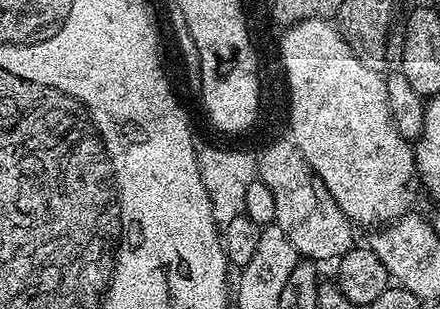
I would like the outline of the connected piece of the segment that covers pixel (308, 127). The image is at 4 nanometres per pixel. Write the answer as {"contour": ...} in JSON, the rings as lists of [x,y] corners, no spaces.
{"contour":[[[309,19],[296,23],[280,36],[285,42],[285,73],[289,97],[289,131],[293,144],[303,153],[307,165],[327,185],[331,197],[343,213],[358,228],[388,225],[410,214],[418,190],[417,161],[410,140],[399,137],[399,129],[391,121],[387,109],[385,75],[367,69],[341,36],[340,30],[330,20],[323,23]]]}

